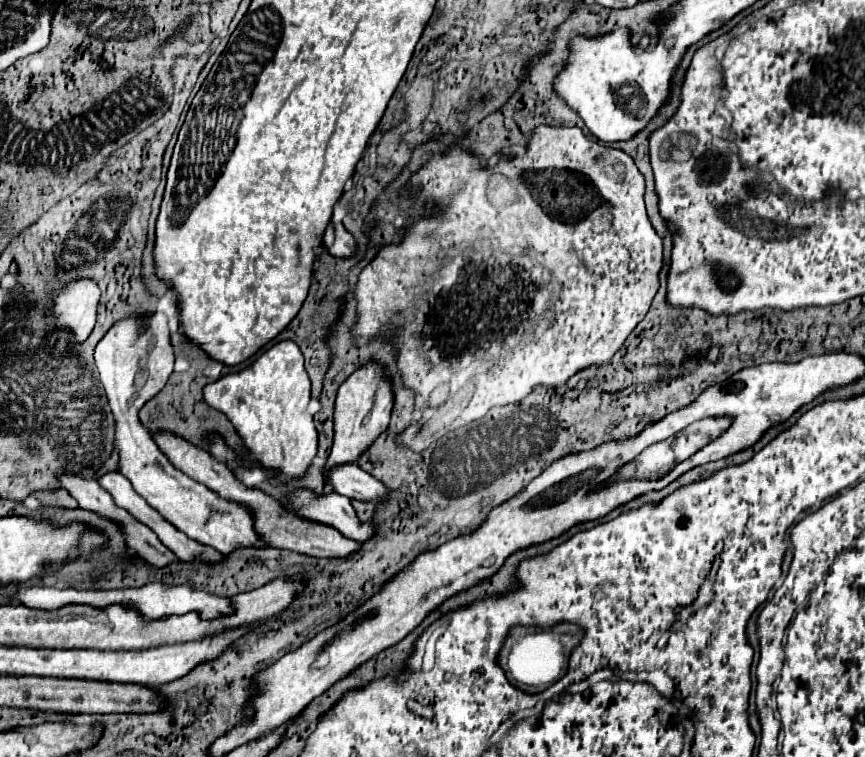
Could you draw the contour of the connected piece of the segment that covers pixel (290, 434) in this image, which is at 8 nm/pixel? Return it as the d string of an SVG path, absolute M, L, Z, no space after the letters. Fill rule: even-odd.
M282 341L260 355L248 369L206 385L204 399L230 419L250 455L264 469L274 469L286 479L306 475L318 451L318 435L310 413L310 379L296 343Z

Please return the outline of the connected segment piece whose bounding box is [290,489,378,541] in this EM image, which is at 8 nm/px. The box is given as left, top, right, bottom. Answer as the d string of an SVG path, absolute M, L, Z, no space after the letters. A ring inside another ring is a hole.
M302 489L290 497L290 503L306 519L312 519L314 523L330 525L338 529L344 537L354 541L368 541L374 537L374 531L378 531L378 525L374 525L372 521L362 523L356 517L354 507L350 505L350 499L338 493L328 493L318 497L312 491Z

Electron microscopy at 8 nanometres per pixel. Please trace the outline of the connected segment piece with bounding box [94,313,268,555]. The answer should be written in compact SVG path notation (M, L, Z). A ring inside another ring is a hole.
M154 313L150 319L122 319L96 345L96 367L118 423L116 447L120 451L120 473L132 483L140 497L190 539L210 545L222 555L232 555L240 547L266 549L268 543L258 535L254 511L250 507L224 499L206 485L184 475L168 461L150 433L138 423L138 411L162 391L174 367L174 349L166 323L168 319L164 313Z

